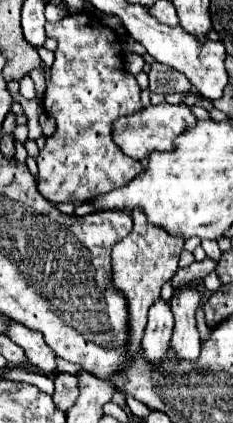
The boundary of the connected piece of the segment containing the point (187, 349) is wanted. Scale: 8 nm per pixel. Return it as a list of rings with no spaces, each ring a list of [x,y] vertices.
[[[181,287],[175,289],[169,305],[175,317],[175,329],[171,337],[171,349],[177,357],[195,359],[201,351],[201,337],[195,327],[195,311],[199,307],[201,295],[197,287]]]

